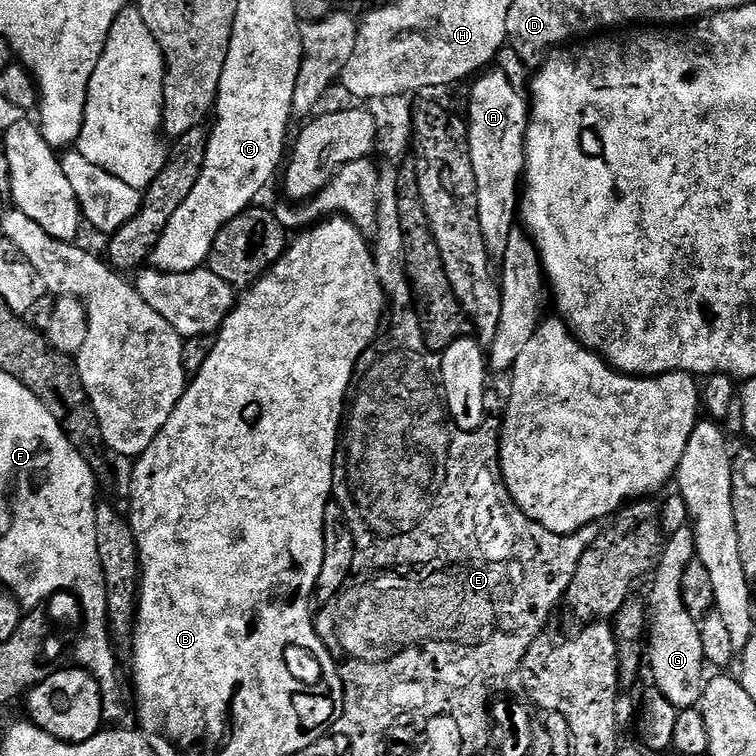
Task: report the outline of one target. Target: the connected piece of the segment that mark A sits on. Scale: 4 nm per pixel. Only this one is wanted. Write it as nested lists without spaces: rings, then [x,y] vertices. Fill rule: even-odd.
[[[485,71],[475,81],[477,84],[468,100],[466,123],[468,153],[478,182],[478,218],[488,254],[493,261],[500,262],[506,254],[506,242],[518,224],[518,193],[524,174],[524,143],[528,137],[530,104],[514,90],[502,71],[492,71]]]

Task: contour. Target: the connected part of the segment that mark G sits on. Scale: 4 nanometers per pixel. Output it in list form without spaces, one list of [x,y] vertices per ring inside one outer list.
[[[688,525],[680,530],[672,532],[665,541],[663,554],[654,569],[652,579],[654,582],[650,590],[650,629],[648,643],[652,648],[650,652],[650,666],[652,668],[653,685],[659,689],[666,698],[673,703],[678,710],[695,708],[699,705],[701,694],[704,692],[704,668],[706,661],[703,655],[702,638],[699,621],[686,609],[684,587],[682,586],[683,575],[686,568],[696,557],[696,534],[695,529]]]

